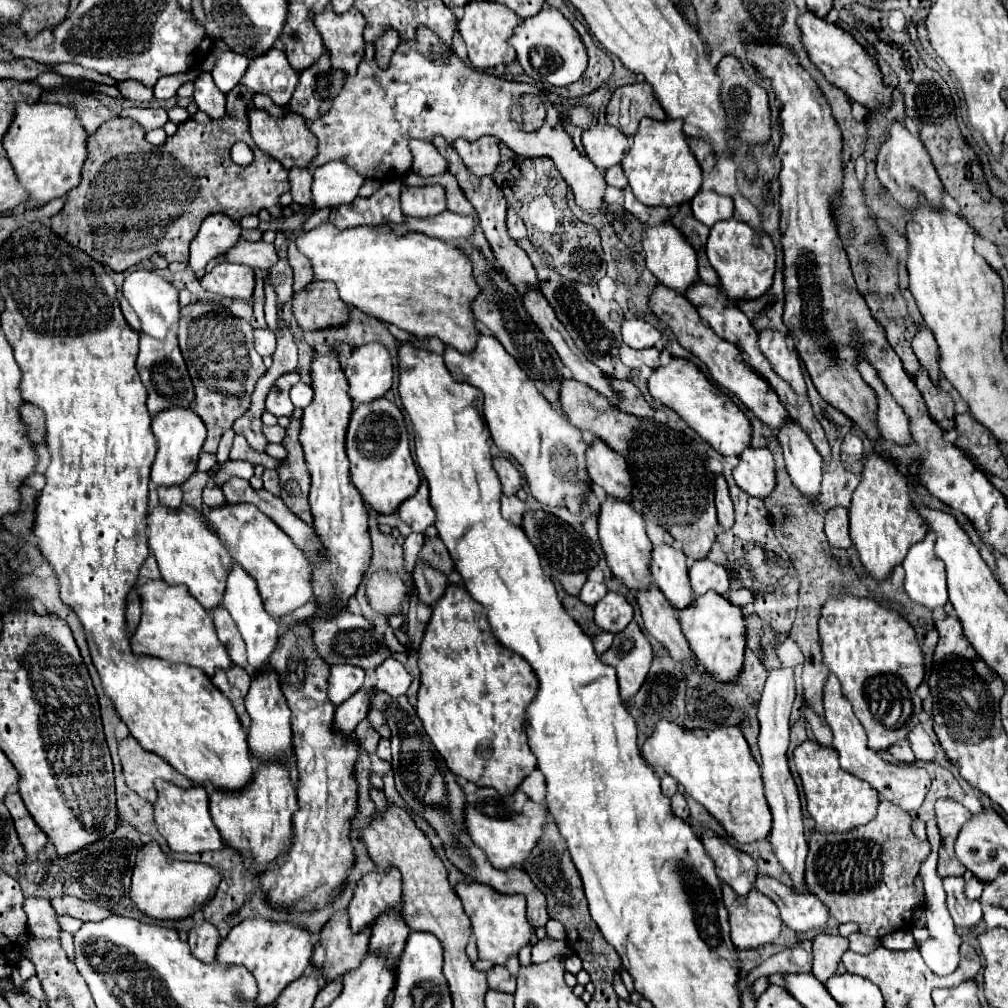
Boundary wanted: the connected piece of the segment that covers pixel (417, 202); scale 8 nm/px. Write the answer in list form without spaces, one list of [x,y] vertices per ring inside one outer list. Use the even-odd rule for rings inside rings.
[[[426,185],[420,189],[404,189],[400,195],[402,211],[408,217],[432,217],[446,209],[444,189],[440,185]]]

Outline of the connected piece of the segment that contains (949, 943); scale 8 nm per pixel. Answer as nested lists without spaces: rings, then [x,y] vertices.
[[[932,853],[932,855],[928,855],[928,859],[920,867],[920,877],[924,879],[924,889],[926,889],[926,929],[928,929],[930,937],[928,937],[928,941],[918,945],[918,951],[924,959],[924,963],[936,975],[948,975],[958,967],[958,961],[960,961],[958,947],[962,941],[960,941],[960,935],[956,933],[952,917],[946,909],[946,891],[942,889],[942,879],[936,873],[936,861],[938,861],[938,855]]]

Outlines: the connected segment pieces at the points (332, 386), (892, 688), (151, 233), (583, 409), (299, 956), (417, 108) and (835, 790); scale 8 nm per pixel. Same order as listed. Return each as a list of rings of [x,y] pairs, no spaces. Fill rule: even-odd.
[[[330,349],[326,355],[320,355],[320,353],[316,353],[314,355],[314,359],[312,359],[312,367],[310,367],[310,377],[312,377],[312,389],[314,389],[314,399],[312,399],[312,403],[304,409],[304,415],[302,415],[302,431],[300,431],[300,443],[302,443],[302,447],[304,447],[304,453],[306,453],[306,463],[308,463],[308,471],[310,471],[310,475],[312,475],[312,487],[310,487],[310,509],[312,509],[312,517],[314,517],[314,529],[316,529],[316,535],[320,537],[320,541],[324,543],[324,547],[326,547],[326,563],[320,563],[320,559],[316,561],[316,559],[312,559],[312,563],[314,563],[314,579],[312,579],[312,585],[314,585],[314,593],[316,593],[316,601],[320,603],[320,611],[318,611],[318,615],[322,615],[322,613],[328,613],[328,611],[334,611],[332,607],[338,607],[338,601],[336,601],[336,597],[332,597],[334,593],[338,593],[338,599],[340,599],[340,605],[344,603],[346,605],[346,601],[356,593],[356,589],[358,589],[358,585],[360,585],[360,581],[362,581],[362,577],[364,577],[364,573],[368,571],[368,565],[370,565],[370,533],[368,533],[368,513],[366,513],[366,505],[364,505],[364,501],[362,501],[362,495],[360,495],[360,491],[356,491],[356,487],[354,487],[354,483],[352,483],[352,479],[350,479],[350,463],[348,463],[348,457],[346,457],[346,429],[348,429],[348,421],[350,421],[350,413],[352,413],[352,397],[348,395],[348,379],[346,379],[346,375],[344,375],[344,371],[342,371],[342,367],[340,367],[340,359],[338,359],[338,353],[336,353],[336,349]]]
[[[830,597],[820,613],[820,647],[824,667],[840,679],[844,697],[852,703],[854,715],[868,733],[868,747],[874,751],[886,749],[898,739],[906,739],[908,731],[918,723],[918,713],[922,711],[922,701],[916,703],[916,687],[924,679],[924,659],[916,643],[912,625],[898,613],[882,607],[870,597]]]
[[[236,85],[234,93],[226,95],[226,115],[222,119],[206,125],[188,119],[186,123],[178,125],[178,131],[168,137],[162,147],[150,145],[136,121],[122,117],[110,119],[104,123],[104,127],[100,127],[100,131],[96,131],[96,135],[88,137],[88,157],[82,167],[82,181],[78,187],[68,191],[64,209],[52,217],[52,231],[56,231],[56,235],[60,235],[60,239],[66,243],[72,243],[72,247],[80,247],[80,251],[92,259],[108,265],[114,273],[124,273],[154,253],[160,253],[168,263],[186,263],[192,239],[196,237],[202,221],[212,213],[224,213],[230,215],[230,219],[240,221],[248,213],[268,209],[272,217],[280,217],[282,207],[278,205],[278,197],[290,191],[288,169],[284,169],[270,155],[264,155],[256,143],[252,143],[248,127],[250,99],[252,91],[244,85]],[[236,141],[248,143],[254,151],[254,161],[246,167],[236,165],[230,157],[230,147]]]
[[[564,381],[560,389],[560,403],[562,411],[568,415],[568,421],[576,425],[578,429],[588,429],[594,435],[598,435],[610,449],[620,453],[626,463],[632,477],[632,499],[630,503],[636,507],[638,513],[644,515],[644,519],[650,519],[664,527],[680,545],[686,557],[690,559],[704,559],[710,547],[716,539],[716,507],[714,507],[714,473],[708,465],[708,453],[704,447],[700,447],[690,435],[684,431],[676,431],[664,423],[656,423],[652,419],[640,419],[634,415],[628,415],[620,411],[618,407],[610,405],[610,401],[600,395],[598,391],[592,391],[592,387],[578,383],[578,381]]]
[[[252,917],[230,929],[218,947],[216,959],[228,965],[244,965],[258,983],[258,1005],[274,1005],[284,987],[296,981],[312,965],[314,937],[312,931],[300,925]]]
[[[420,27],[418,39],[414,43],[402,43],[394,57],[392,67],[386,71],[372,63],[360,63],[356,75],[348,75],[344,89],[334,99],[332,107],[320,117],[310,121],[310,131],[318,137],[318,155],[312,159],[310,167],[316,169],[328,161],[344,161],[348,163],[356,173],[362,177],[378,179],[378,181],[392,181],[402,175],[406,175],[412,167],[412,153],[408,149],[410,139],[424,139],[432,141],[434,135],[442,135],[450,145],[454,139],[464,137],[466,141],[476,141],[478,137],[492,135],[504,145],[508,145],[516,155],[522,157],[550,157],[564,181],[572,187],[576,203],[590,215],[604,209],[604,171],[594,167],[586,155],[582,155],[576,145],[572,143],[572,137],[562,129],[560,115],[554,109],[554,105],[548,101],[542,89],[528,83],[508,83],[504,79],[498,79],[494,75],[482,73],[478,69],[472,69],[470,65],[462,63],[456,55],[452,55],[446,63],[432,63],[426,55],[422,55],[428,49],[436,49],[438,39],[432,35],[430,29]]]
[[[804,741],[800,747],[794,749],[794,765],[802,779],[804,795],[806,795],[806,809],[810,817],[816,821],[816,831],[820,833],[846,833],[854,827],[866,825],[878,807],[878,793],[862,779],[852,777],[850,773],[842,771],[838,763],[838,755],[834,747],[824,747],[816,741]]]

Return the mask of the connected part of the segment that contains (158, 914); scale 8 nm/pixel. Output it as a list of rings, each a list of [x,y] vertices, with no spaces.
[[[150,841],[138,851],[132,871],[130,897],[142,913],[154,919],[184,919],[200,911],[208,903],[208,899],[212,899],[218,883],[220,873],[216,867],[206,863],[186,863],[170,859],[156,841]]]

